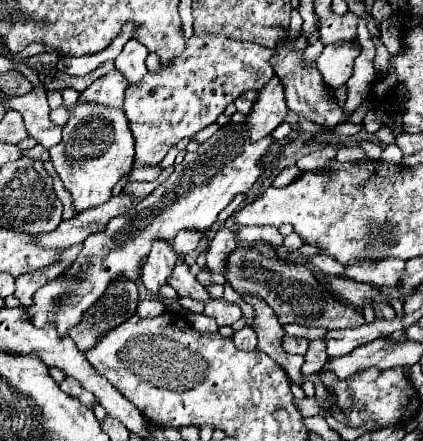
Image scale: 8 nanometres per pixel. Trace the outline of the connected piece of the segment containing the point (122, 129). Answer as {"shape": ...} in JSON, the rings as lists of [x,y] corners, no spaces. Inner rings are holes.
{"shape":[[[73,105],[69,111],[73,117],[63,127],[63,139],[59,145],[51,147],[49,153],[63,187],[73,197],[73,211],[79,215],[109,201],[111,189],[121,179],[121,173],[133,167],[135,139],[125,113],[119,109],[105,109],[101,105]]]}

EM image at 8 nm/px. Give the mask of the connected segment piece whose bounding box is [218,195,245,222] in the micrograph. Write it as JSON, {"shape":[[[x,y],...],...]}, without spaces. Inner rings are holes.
{"shape":[[[237,195],[233,201],[228,205],[219,215],[218,220],[223,221],[230,217],[233,213],[241,208],[245,201],[245,195]]]}

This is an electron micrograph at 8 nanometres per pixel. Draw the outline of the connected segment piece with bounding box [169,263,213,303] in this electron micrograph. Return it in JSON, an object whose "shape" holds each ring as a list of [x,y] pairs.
{"shape":[[[177,263],[171,277],[169,277],[169,285],[181,295],[181,297],[191,297],[195,301],[207,303],[209,299],[213,299],[207,289],[195,279],[195,275],[191,275],[189,267],[185,263]]]}

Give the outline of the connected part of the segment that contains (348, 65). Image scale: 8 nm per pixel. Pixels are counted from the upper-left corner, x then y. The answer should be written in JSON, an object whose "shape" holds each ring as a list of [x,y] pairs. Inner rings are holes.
{"shape":[[[333,43],[323,49],[321,57],[315,61],[325,85],[335,93],[347,83],[353,73],[353,61],[359,55],[357,43]]]}

